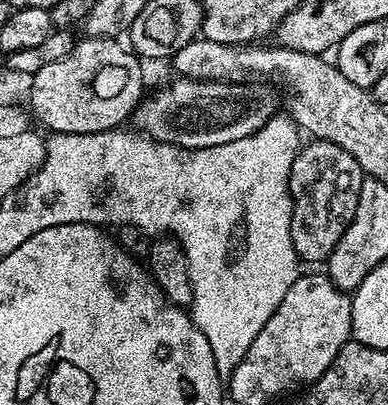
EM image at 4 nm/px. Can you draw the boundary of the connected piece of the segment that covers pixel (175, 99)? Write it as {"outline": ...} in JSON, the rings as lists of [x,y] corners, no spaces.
{"outline":[[[181,77],[175,80],[175,83],[168,84],[163,91],[156,92],[151,99],[143,98],[136,108],[136,120],[138,119],[139,123],[137,126],[155,143],[187,147],[189,151],[228,145],[228,141],[240,141],[258,131],[269,119],[275,118],[274,106],[277,105],[278,99],[266,87],[253,91],[245,82],[217,83],[207,79],[183,79]]]}

